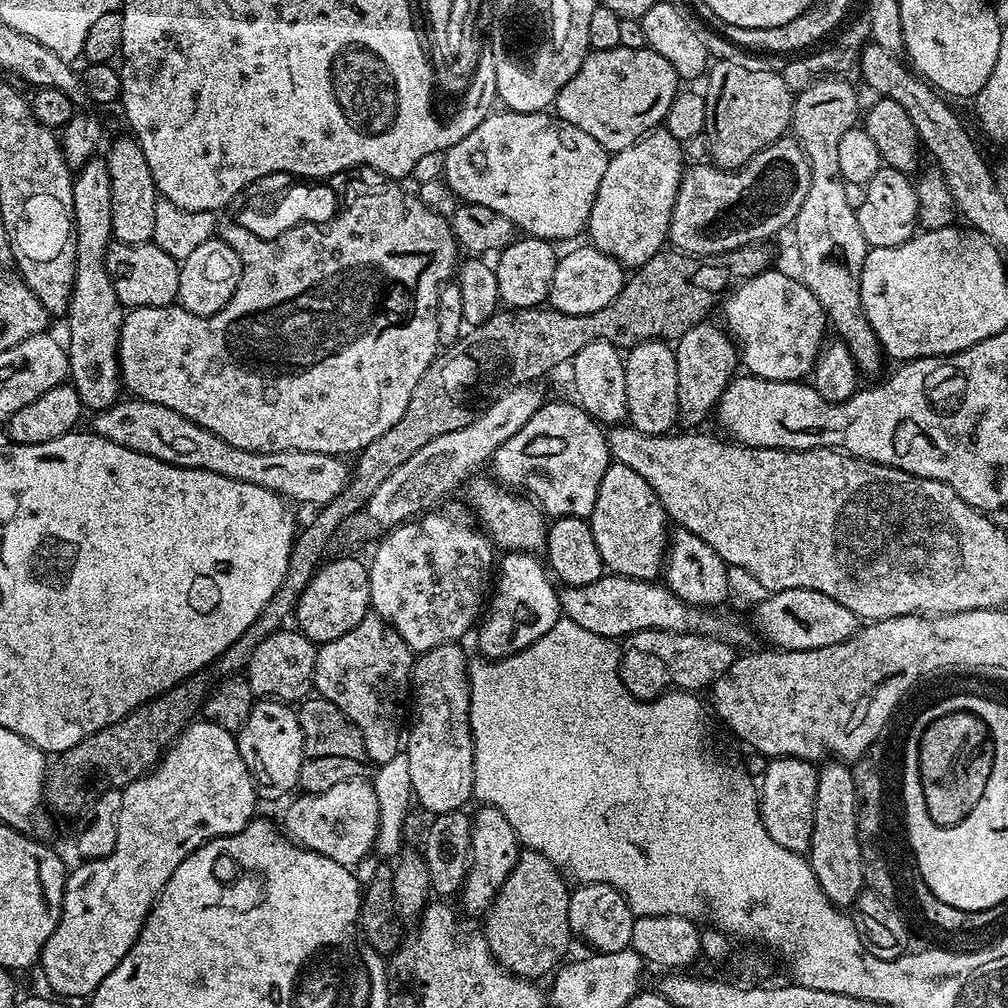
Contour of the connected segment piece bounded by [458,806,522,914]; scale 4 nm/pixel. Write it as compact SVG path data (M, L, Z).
M484 806L479 809L480 813L475 813L472 822L472 858L464 887L459 893L458 900L464 903L463 911L487 913L491 908L496 895L500 893L503 886L502 878L507 878L506 870L511 870L520 857L522 846L520 839L516 837L514 826L506 822L506 818L497 808Z

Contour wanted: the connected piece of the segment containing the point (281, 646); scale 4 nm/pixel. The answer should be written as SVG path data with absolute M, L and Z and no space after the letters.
M281 630L270 634L264 642L258 642L258 646L254 646L254 654L250 654L246 669L246 679L253 697L299 702L313 691L317 645L307 640L298 630L288 631Z

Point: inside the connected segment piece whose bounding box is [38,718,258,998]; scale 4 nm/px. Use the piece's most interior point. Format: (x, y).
(200, 790)

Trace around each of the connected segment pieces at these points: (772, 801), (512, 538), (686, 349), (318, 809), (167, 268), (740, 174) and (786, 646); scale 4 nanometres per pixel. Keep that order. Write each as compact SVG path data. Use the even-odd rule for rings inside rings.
M778 756L765 764L768 765L764 768L764 781L758 784L762 826L766 826L766 834L770 834L778 846L786 846L791 852L807 853L814 838L814 802L820 777L817 765L797 756Z
M477 475L466 484L467 507L474 513L474 519L484 535L500 550L543 553L548 546L548 524L544 513L527 495L517 494L495 479L485 476Z
M705 322L695 324L686 334L675 341L674 351L678 362L678 420L685 429L696 430L707 416L713 415L714 409L720 403L722 394L728 389L728 384L738 372L738 345L719 323Z
M367 779L338 782L338 786L330 786L330 790L322 790L315 794L300 794L300 797L284 812L283 831L288 839L304 848L314 850L326 858L334 858L334 862L356 866L361 860L369 859L376 848L376 836L379 834L378 799Z
M151 242L147 244L113 243L104 261L106 270L114 282L114 290L125 309L166 308L176 300L180 264L158 245Z
M783 136L763 148L741 169L718 168L711 162L696 164L693 168L691 165L680 179L668 226L668 240L671 247L687 252L689 256L717 256L744 245L767 241L766 238L778 233L787 225L789 227L795 221L797 212L805 200L803 185L796 184L798 172L790 163L796 156L798 158L798 150L793 139Z
M809 588L773 592L765 595L763 600L755 601L753 608L756 609L750 620L755 631L759 635L761 632L776 650L822 650L822 646L838 646L838 642L846 642L858 631L858 617L846 610L842 602L834 602L834 598L826 598L826 594Z

